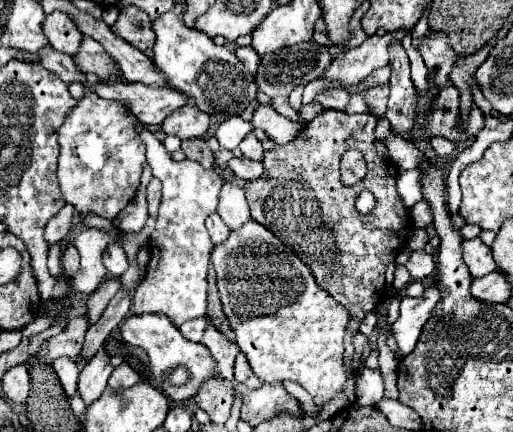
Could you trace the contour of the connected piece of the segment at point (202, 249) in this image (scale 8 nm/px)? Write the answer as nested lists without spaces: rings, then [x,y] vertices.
[[[136,120],[136,134],[146,146],[146,158],[154,178],[162,182],[162,202],[156,228],[150,236],[150,262],[146,276],[132,296],[132,314],[166,314],[174,326],[182,326],[186,320],[206,318],[206,274],[214,246],[204,222],[218,208],[222,184],[212,170],[202,168],[198,162],[174,162],[164,144],[140,120]]]

